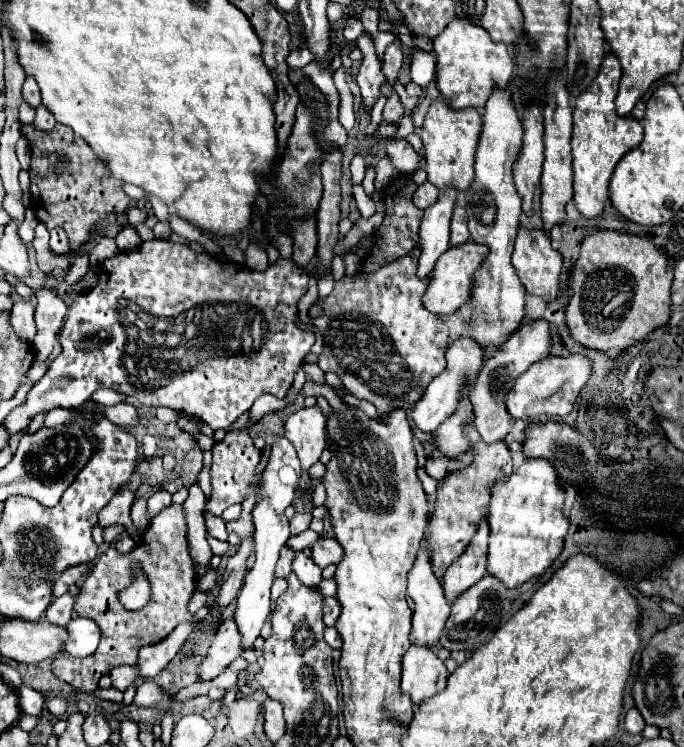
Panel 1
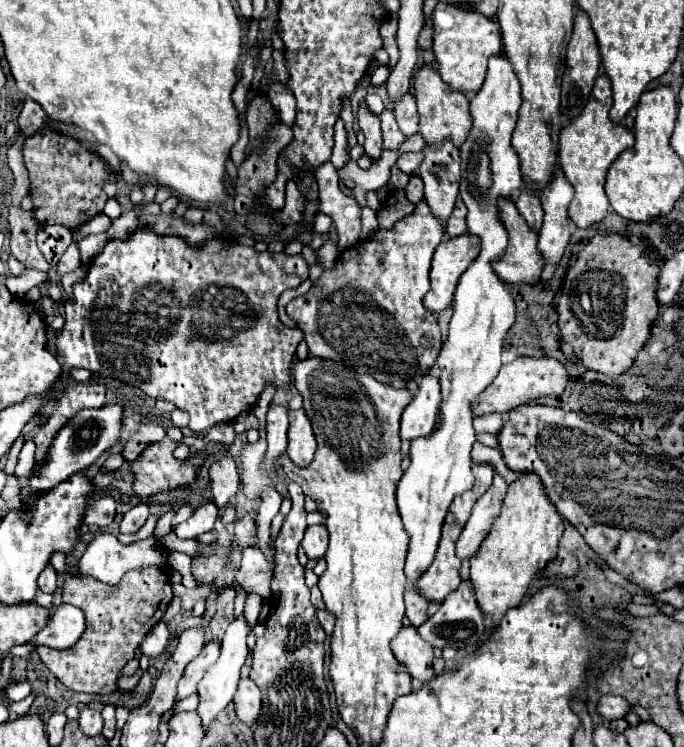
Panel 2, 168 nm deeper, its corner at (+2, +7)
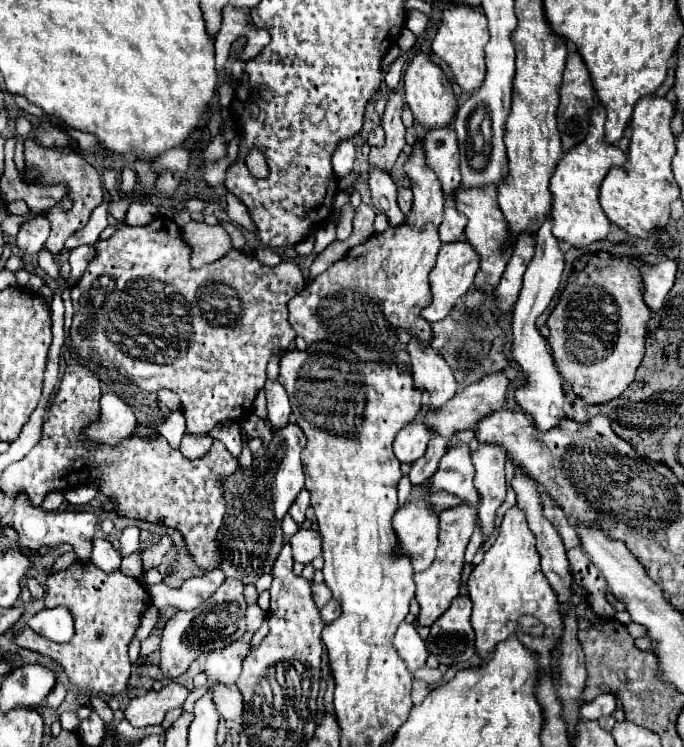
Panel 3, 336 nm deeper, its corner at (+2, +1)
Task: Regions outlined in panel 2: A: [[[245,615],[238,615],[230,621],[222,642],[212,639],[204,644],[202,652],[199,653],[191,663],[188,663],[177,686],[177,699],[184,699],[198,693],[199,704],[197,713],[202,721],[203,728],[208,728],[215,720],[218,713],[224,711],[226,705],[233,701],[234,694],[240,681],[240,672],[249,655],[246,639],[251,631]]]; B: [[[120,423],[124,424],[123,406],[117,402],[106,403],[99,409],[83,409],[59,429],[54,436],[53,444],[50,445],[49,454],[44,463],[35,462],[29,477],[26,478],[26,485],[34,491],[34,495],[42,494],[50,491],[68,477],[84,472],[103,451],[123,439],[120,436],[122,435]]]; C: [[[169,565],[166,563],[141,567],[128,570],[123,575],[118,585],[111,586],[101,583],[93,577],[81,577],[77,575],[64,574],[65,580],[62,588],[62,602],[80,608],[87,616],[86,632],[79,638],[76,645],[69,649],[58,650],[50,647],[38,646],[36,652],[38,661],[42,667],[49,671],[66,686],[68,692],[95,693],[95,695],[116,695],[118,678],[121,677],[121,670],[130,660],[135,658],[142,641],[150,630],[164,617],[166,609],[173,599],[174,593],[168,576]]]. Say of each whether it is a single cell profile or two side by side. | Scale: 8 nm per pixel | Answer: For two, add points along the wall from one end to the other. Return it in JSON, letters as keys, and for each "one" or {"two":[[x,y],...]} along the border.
{"A":{"two":[[221,643],[216,660],[197,683],[197,692]]},"B":"one","C":"one"}

